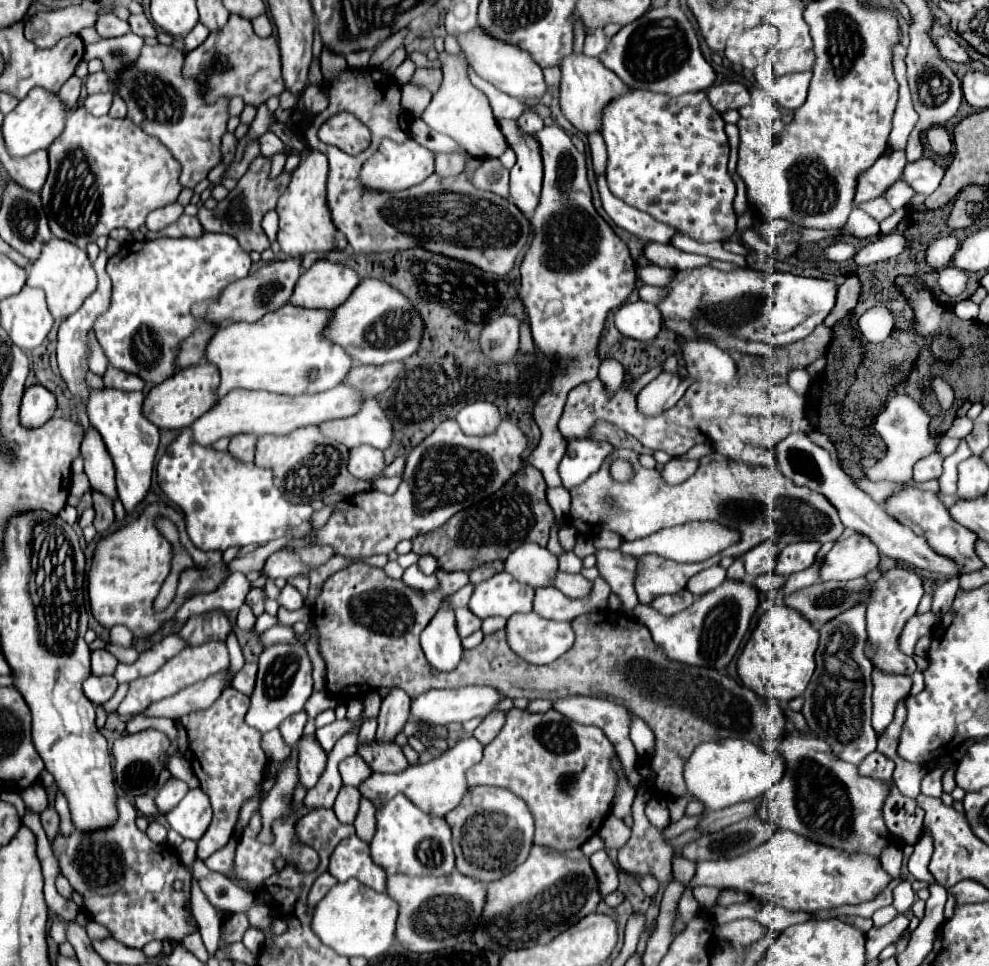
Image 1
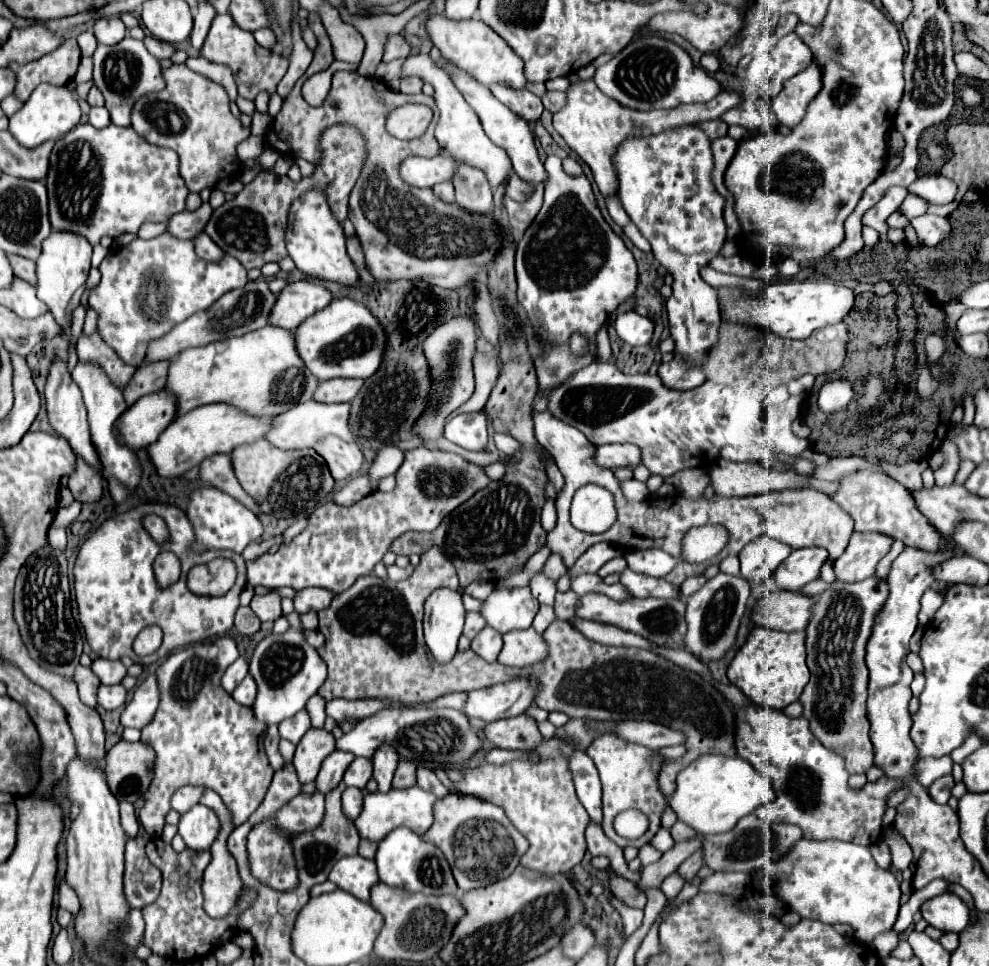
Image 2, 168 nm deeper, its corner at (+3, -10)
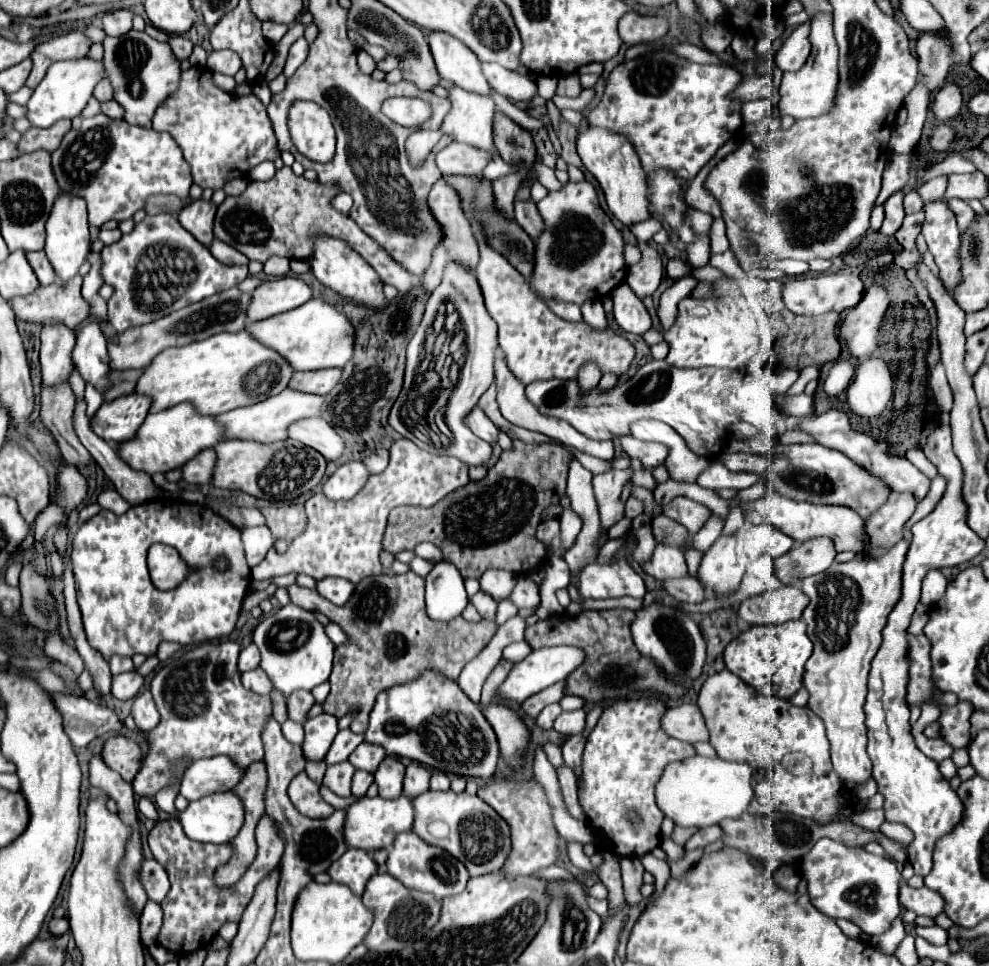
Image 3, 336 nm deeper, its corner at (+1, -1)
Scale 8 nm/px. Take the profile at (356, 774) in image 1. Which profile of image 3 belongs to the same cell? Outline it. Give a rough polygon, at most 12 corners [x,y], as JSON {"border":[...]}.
{"border":[[362,742],[350,762],[358,770],[374,772],[384,760],[382,746]]}

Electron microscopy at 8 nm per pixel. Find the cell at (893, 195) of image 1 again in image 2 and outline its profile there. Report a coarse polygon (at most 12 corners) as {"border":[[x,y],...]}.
{"border":[[906,195],[898,211],[908,219],[924,215],[928,203]]}

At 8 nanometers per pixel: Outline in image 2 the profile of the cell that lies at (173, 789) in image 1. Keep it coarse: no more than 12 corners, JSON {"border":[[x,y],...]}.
{"border":[[180,787],[170,807],[182,815],[198,803],[202,787]]}

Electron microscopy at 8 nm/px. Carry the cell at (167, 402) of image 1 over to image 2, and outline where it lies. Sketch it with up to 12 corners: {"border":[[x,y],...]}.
{"border":[[162,389],[138,399],[118,435],[146,449],[178,417],[178,399]]}

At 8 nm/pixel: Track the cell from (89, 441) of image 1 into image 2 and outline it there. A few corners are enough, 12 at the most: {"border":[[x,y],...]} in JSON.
{"border":[[66,363],[46,383],[50,425],[92,469],[102,463]]}

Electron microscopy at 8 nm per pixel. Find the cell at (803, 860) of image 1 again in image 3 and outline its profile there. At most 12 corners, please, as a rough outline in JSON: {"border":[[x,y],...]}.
{"border":[[822,838],[802,856],[812,904],[880,936],[896,864]]}

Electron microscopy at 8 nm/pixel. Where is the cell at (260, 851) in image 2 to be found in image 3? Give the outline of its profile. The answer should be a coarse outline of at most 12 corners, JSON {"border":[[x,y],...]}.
{"border":[[306,772],[288,786],[296,810],[326,818],[334,808],[322,800],[320,786]]}

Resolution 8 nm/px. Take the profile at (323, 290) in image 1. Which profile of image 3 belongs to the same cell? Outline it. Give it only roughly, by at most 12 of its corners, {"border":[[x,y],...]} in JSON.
{"border":[[294,276],[266,278],[246,310],[258,322],[302,306],[312,288]]}

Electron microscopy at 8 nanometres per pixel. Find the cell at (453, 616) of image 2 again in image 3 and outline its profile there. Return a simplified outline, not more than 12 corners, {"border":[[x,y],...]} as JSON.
{"border":[[436,562],[426,576],[426,608],[444,622],[468,594],[458,568]]}

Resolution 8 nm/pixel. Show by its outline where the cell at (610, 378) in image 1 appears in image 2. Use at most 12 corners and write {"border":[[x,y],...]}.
{"border":[[606,322],[596,335],[597,361],[612,357]]}

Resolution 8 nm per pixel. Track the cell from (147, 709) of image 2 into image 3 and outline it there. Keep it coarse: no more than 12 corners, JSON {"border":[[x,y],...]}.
{"border":[[148,690],[134,698],[132,716],[140,730],[152,730],[160,722]]}

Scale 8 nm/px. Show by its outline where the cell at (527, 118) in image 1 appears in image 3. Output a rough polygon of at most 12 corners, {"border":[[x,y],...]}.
{"border":[[482,62],[482,72],[496,92],[514,102],[536,96],[528,76]]}

